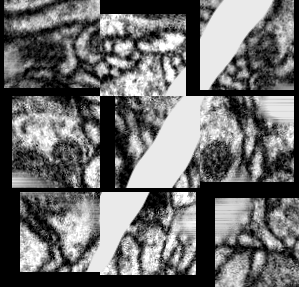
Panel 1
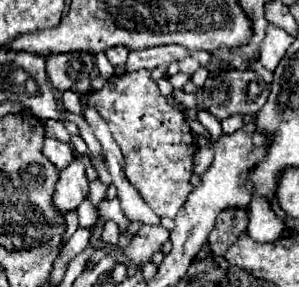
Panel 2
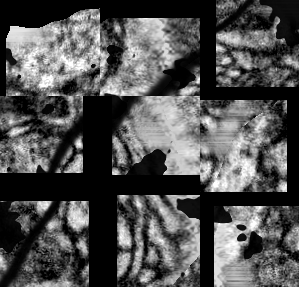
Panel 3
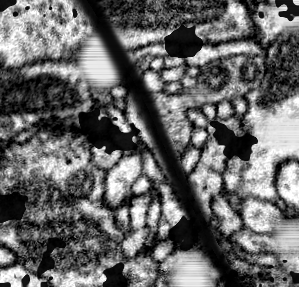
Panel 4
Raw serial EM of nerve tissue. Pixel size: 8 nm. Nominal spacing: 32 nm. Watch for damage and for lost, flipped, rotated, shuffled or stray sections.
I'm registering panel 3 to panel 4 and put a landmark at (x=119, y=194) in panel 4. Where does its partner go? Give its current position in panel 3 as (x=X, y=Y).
(x=80, y=212)

